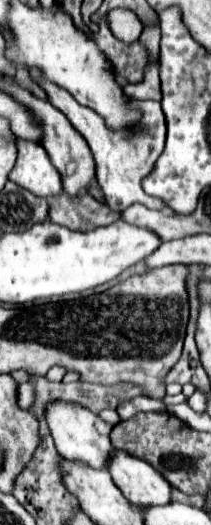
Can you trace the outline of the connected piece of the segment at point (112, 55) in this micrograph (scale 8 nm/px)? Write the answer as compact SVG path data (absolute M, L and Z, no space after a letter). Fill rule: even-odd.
M100 19L100 31L98 33L90 31L90 37L114 63L116 73L120 77L124 77L128 83L142 81L146 69L150 67L150 55L148 55L148 49L140 41L134 41L134 43L118 41L118 37L110 33L106 19Z

